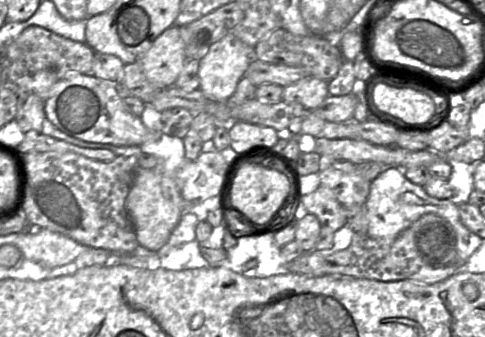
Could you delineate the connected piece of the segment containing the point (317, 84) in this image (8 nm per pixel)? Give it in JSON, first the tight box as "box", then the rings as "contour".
{"box":[282,77,329,110],"contour":[[[314,77],[303,78],[284,87],[282,101],[315,110],[329,96],[328,82]]]}

